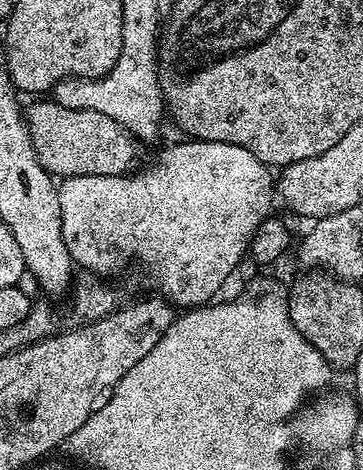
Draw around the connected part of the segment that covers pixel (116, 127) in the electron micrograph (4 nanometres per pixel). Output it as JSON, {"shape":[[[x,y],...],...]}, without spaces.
{"shape":[[[53,99],[31,101],[34,102],[27,104],[24,109],[26,127],[38,161],[51,177],[121,177],[129,174],[139,164],[139,142],[120,123],[108,119],[108,115],[95,109],[59,103]]]}

